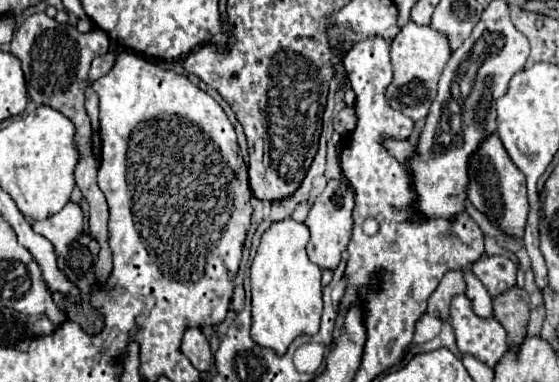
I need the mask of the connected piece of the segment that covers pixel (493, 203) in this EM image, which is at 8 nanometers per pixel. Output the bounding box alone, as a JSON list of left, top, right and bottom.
[468,135,530,239]

